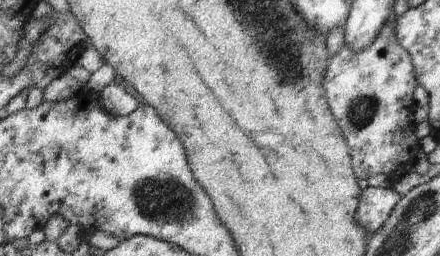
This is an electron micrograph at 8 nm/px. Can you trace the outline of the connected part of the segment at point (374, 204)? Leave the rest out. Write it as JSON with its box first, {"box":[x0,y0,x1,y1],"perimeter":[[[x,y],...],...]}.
{"box":[357,188,400,233],"perimeter":[[[372,188],[363,191],[363,199],[357,211],[357,223],[367,233],[377,231],[389,217],[394,205],[400,200],[400,195],[394,189]]]}

